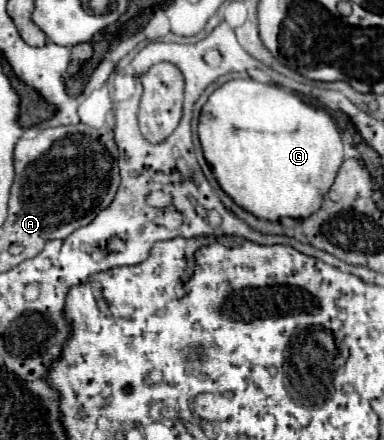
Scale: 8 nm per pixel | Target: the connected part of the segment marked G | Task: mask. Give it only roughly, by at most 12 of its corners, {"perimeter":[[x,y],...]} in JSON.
{"perimeter":[[252,78],[210,94],[198,138],[264,220],[312,216],[344,160],[326,110]]}

